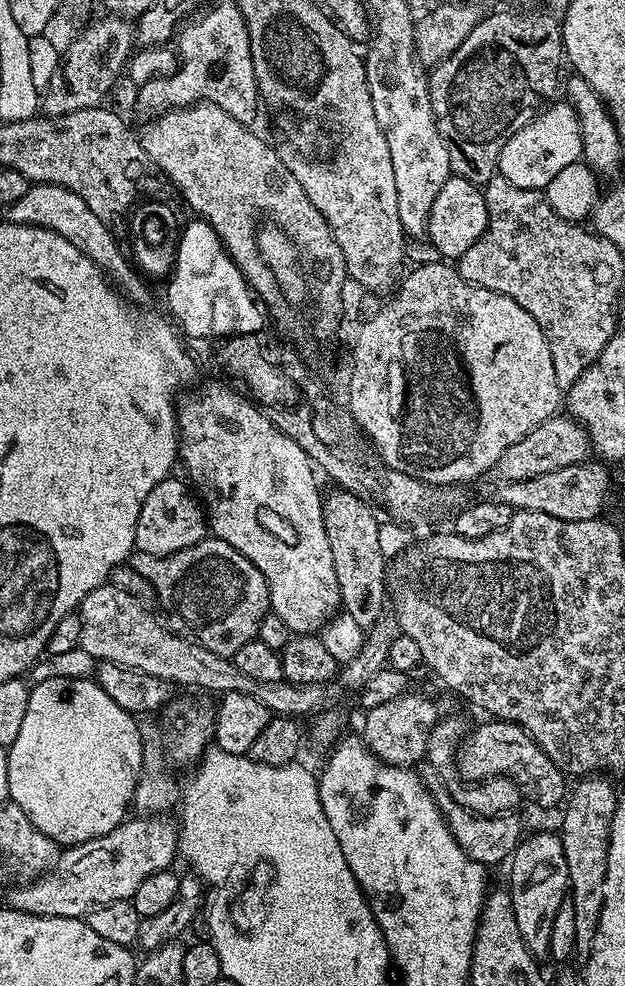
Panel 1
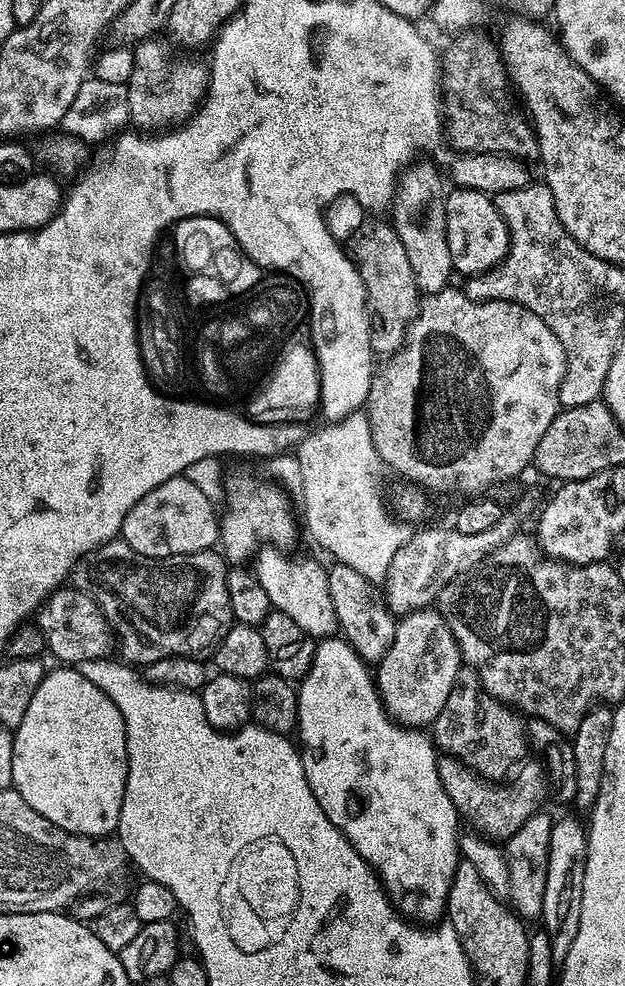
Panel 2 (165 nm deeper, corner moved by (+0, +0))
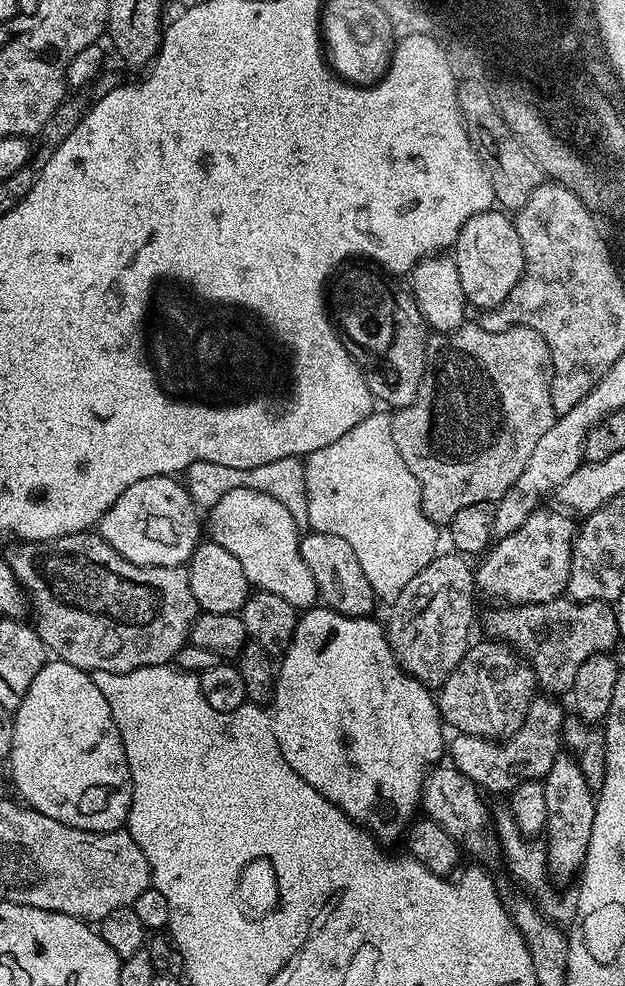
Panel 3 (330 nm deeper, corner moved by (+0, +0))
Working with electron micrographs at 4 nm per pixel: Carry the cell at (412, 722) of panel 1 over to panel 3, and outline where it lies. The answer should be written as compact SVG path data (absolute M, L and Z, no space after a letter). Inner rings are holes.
M448 550L448 553L437 554L432 561L398 594L398 598L390 605L392 612L386 619L386 635L390 646L396 655L396 661L404 667L404 671L412 676L418 682L422 682L430 690L439 690L446 678L462 662L466 650L470 646L468 640L468 627L472 624L472 615L476 612L476 596L478 589L476 587L476 577L474 575L473 565L468 565L469 561L463 555L455 551Z

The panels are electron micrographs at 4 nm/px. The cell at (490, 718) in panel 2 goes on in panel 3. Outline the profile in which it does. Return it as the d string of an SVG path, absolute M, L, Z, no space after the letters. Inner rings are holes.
M484 638L481 644L473 643L468 647L462 662L438 690L440 718L449 729L456 728L452 730L466 736L481 736L487 740L509 740L526 722L526 714L537 692L536 672L531 664L527 663L515 648L510 648L499 640Z

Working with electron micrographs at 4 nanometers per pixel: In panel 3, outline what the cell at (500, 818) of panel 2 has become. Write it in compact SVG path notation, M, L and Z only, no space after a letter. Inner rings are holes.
M548 694L537 695L526 714L526 722L509 740L498 741L487 740L481 736L453 735L453 740L451 737L446 748L447 755L449 757L452 755L451 767L456 768L466 778L470 778L470 782L485 793L504 792L503 794L510 794L520 784L525 784L531 780L543 781L544 775L550 770L550 766L554 766L554 758L558 758L562 754L562 733L566 709L556 700L559 699Z

